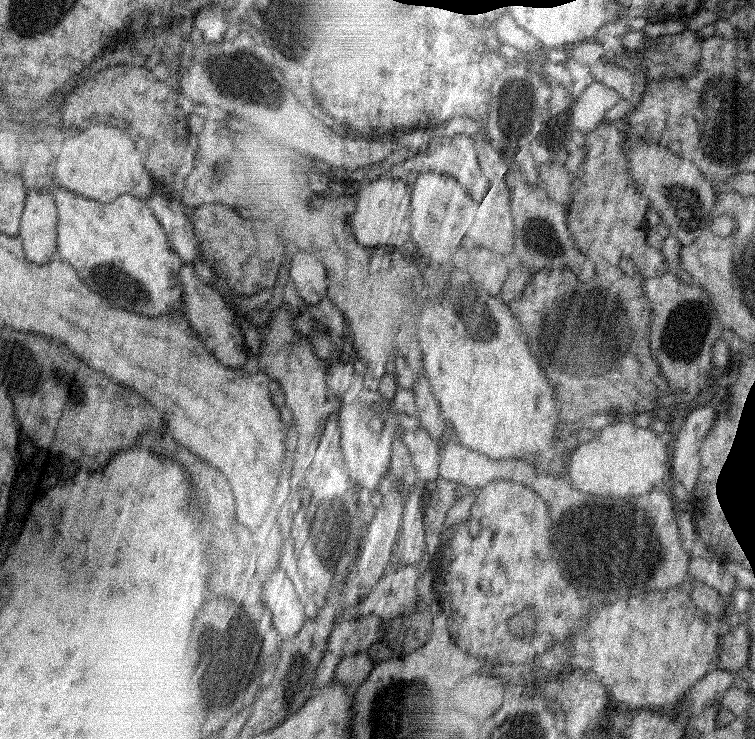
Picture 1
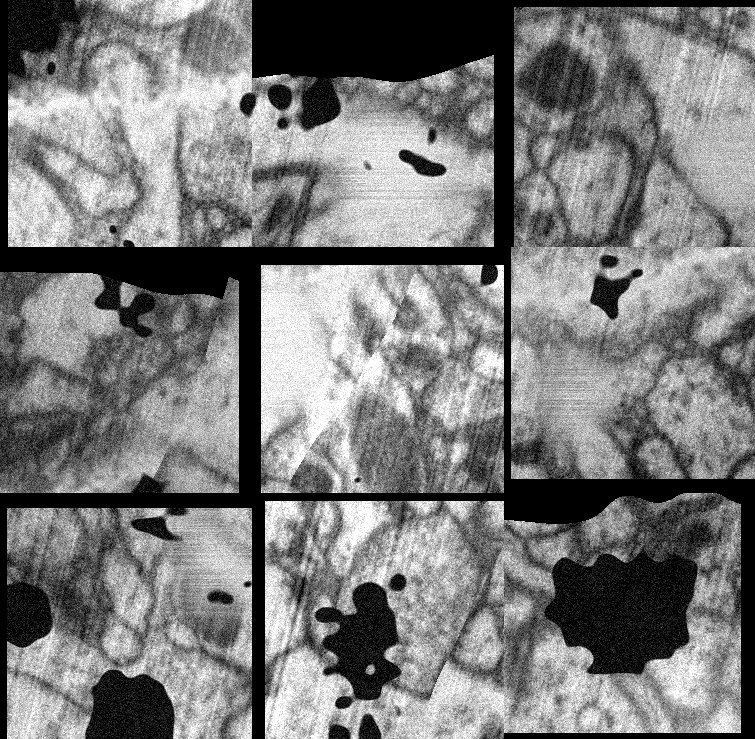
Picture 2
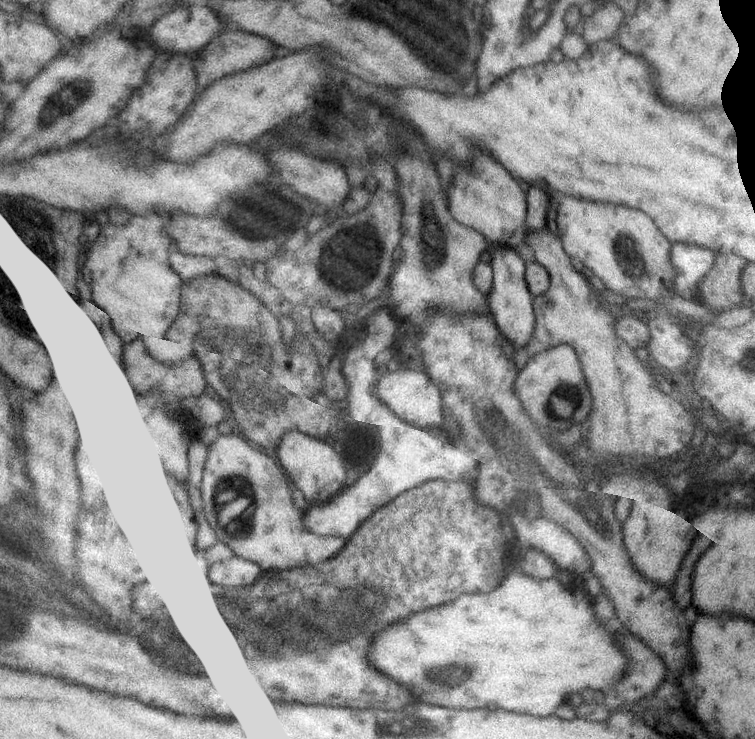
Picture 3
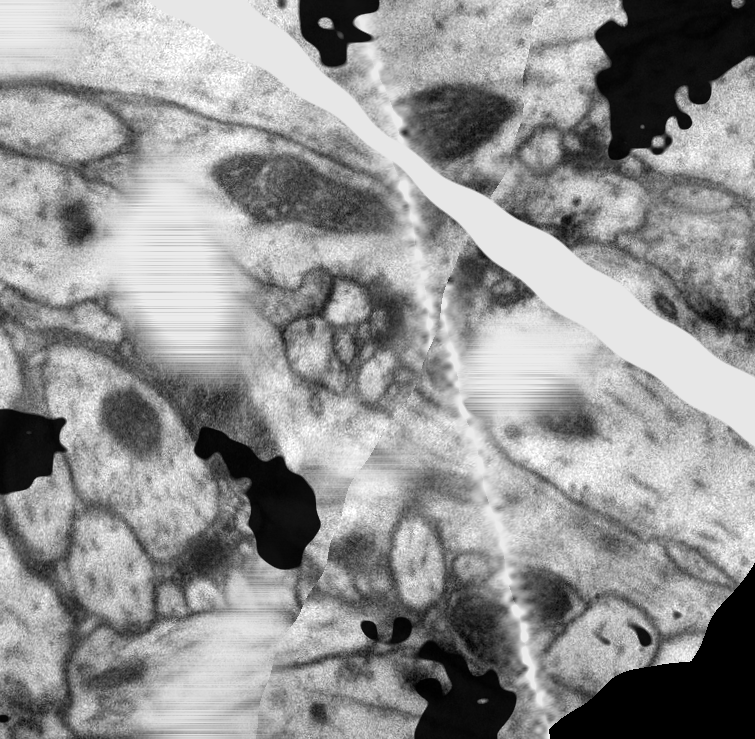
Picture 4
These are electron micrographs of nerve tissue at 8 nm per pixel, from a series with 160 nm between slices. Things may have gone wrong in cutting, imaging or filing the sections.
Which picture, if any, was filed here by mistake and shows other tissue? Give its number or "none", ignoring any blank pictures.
1

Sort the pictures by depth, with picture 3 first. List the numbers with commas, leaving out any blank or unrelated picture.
3, 2, 4

